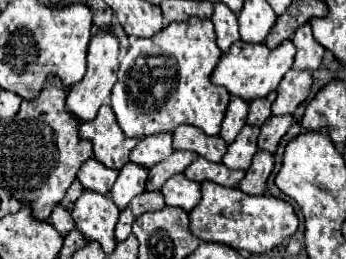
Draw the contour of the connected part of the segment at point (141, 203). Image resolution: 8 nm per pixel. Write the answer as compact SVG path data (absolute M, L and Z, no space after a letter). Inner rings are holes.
M142 192L140 196L136 196L128 208L120 214L120 220L116 224L116 240L122 242L130 236L130 226L134 222L136 216L144 214L144 212L152 212L152 210L160 210L164 206L164 196L162 192Z

